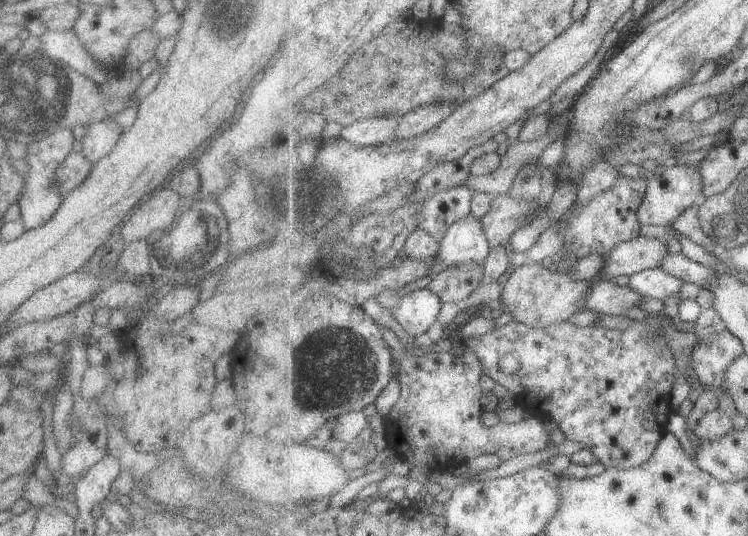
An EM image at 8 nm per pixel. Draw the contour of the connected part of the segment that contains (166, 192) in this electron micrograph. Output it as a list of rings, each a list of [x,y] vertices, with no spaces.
[[[164,186],[150,195],[120,225],[125,244],[147,239],[155,230],[167,232],[176,223],[174,216],[184,202],[179,194]]]

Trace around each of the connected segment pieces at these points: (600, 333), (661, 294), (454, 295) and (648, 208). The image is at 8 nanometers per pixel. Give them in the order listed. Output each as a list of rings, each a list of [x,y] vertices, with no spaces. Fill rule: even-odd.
[[[511,321],[485,335],[462,339],[452,332],[455,342],[467,350],[474,350],[482,360],[484,374],[490,376],[518,394],[526,402],[526,410],[532,414],[550,414],[556,420],[568,440],[580,442],[594,452],[606,468],[631,469],[646,464],[657,452],[667,431],[668,420],[673,413],[672,390],[676,384],[677,354],[668,346],[666,336],[660,334],[658,322],[634,321],[630,328],[609,329],[603,326],[582,327],[571,322],[554,324],[550,328],[534,328],[528,324]],[[520,353],[522,368],[513,374],[500,369],[505,354]]]
[[[662,267],[644,269],[631,275],[630,285],[636,292],[644,294],[646,298],[668,298],[676,293],[680,294],[686,281],[666,272]]]
[[[480,262],[458,263],[438,274],[429,288],[442,298],[444,304],[455,302],[461,305],[483,285],[484,272],[485,266]]]
[[[677,164],[670,168],[665,168],[656,174],[651,174],[649,183],[649,193],[642,203],[640,222],[642,226],[648,224],[671,227],[686,210],[692,208],[694,204],[699,204],[704,196],[704,174],[697,166],[684,166]]]

